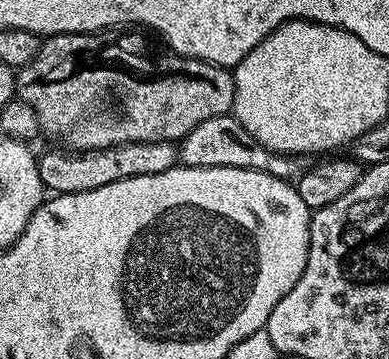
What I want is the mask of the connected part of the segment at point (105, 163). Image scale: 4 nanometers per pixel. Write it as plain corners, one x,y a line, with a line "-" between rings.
148,141
116,145
110,149
100,149
90,153
76,151
57,151
37,157
39,179
43,179
46,190
58,193
82,193
95,191
95,187
107,187
119,179
131,179
139,175
155,175
174,168
179,161
179,153
168,141

